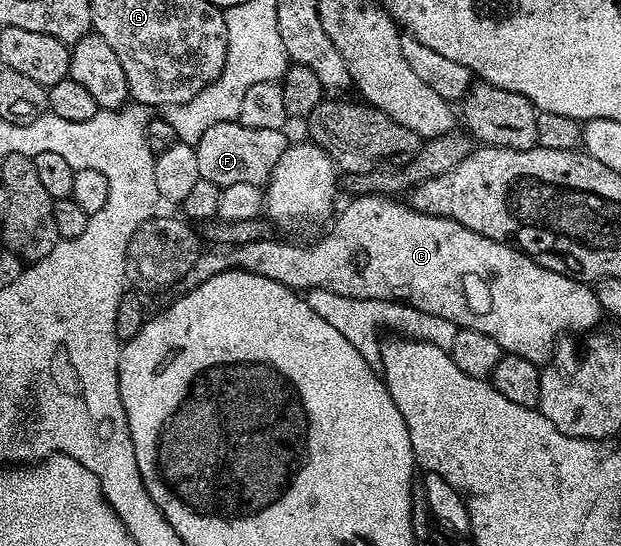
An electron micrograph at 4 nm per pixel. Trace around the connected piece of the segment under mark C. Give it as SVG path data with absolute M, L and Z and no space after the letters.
M380 194L354 197L346 204L345 211L332 219L334 222L329 234L310 246L276 242L272 236L266 236L257 242L221 252L225 254L202 252L199 260L195 260L195 268L191 268L185 277L184 285L197 286L219 272L236 268L267 276L267 280L275 280L298 292L327 288L327 292L339 292L339 296L355 296L359 300L406 302L408 306L431 312L431 316L443 316L443 320L451 320L459 328L483 332L491 336L504 353L523 356L523 360L538 364L544 364L553 357L559 339L573 332L569 330L592 331L600 323L597 321L603 318L592 285L579 278L551 272L551 268L543 268L515 247L487 240L479 236L479 232L471 232L471 228L463 228L463 224L455 220L424 214L404 201L395 201L399 200Z

